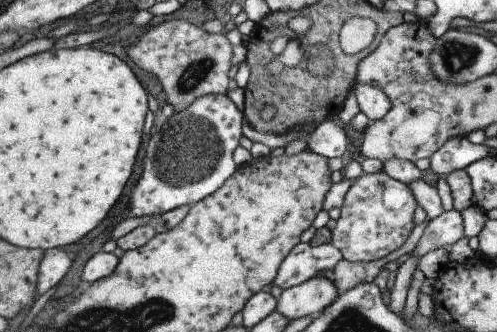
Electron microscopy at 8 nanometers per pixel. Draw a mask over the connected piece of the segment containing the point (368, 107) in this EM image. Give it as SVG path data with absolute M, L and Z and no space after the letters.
M368 82L354 84L352 92L358 111L369 122L382 119L391 110L390 98L386 97L384 92L376 86L370 86Z

